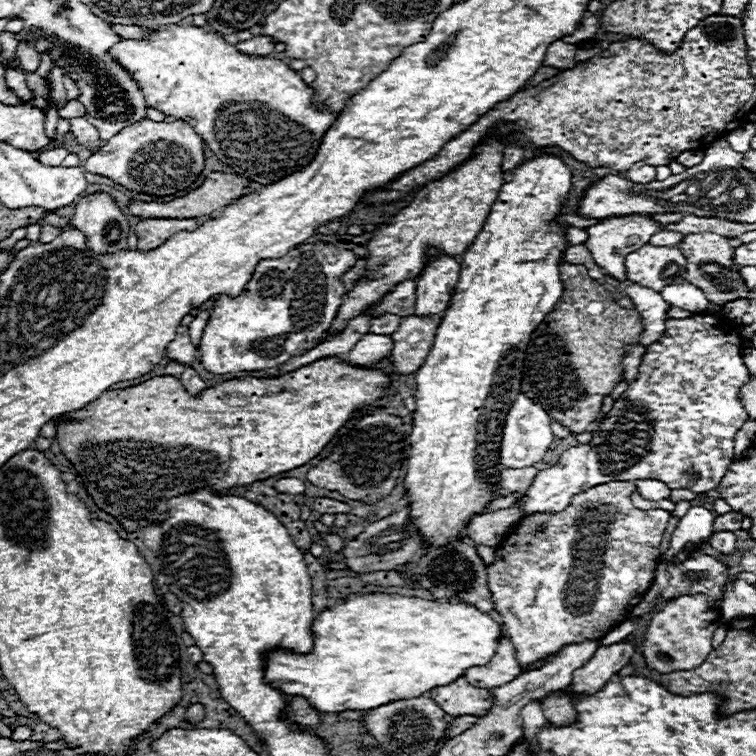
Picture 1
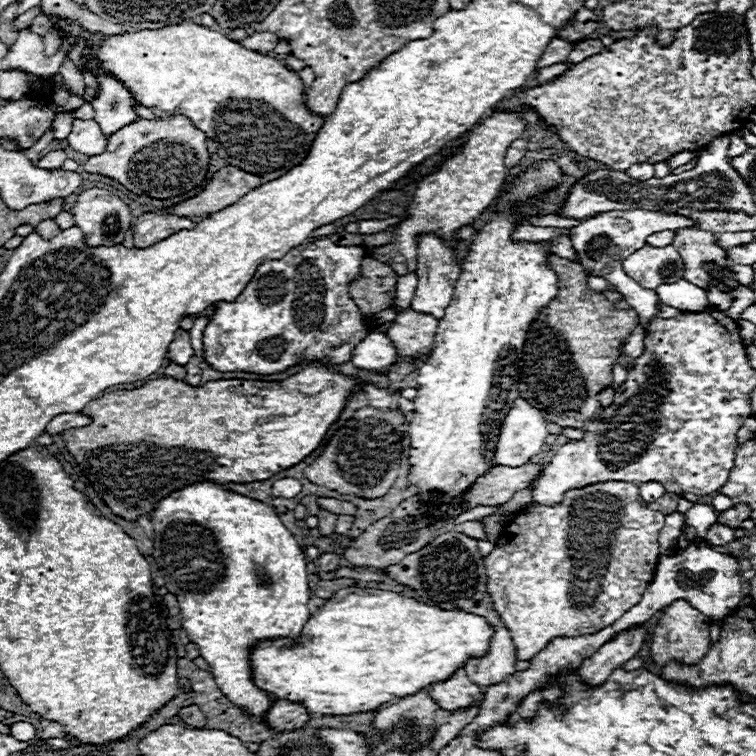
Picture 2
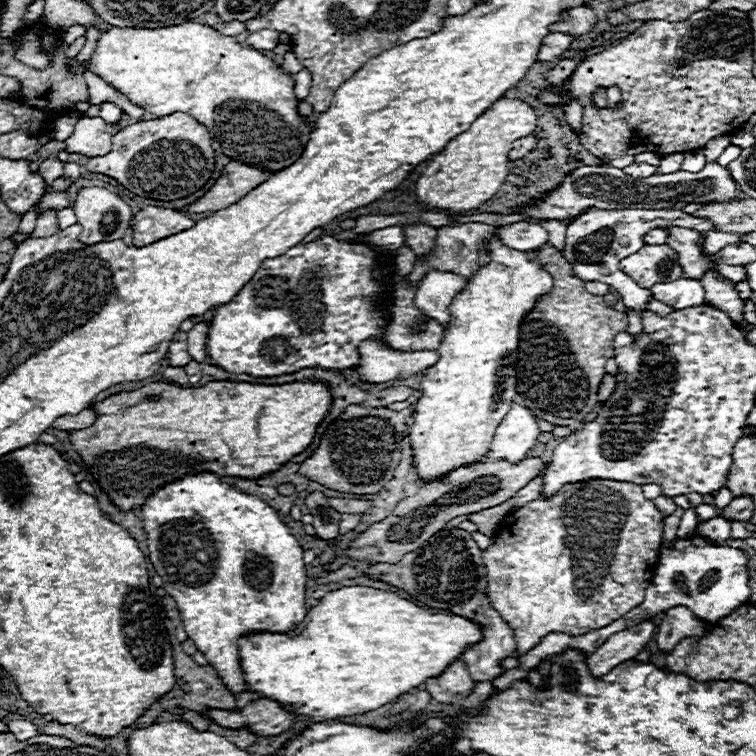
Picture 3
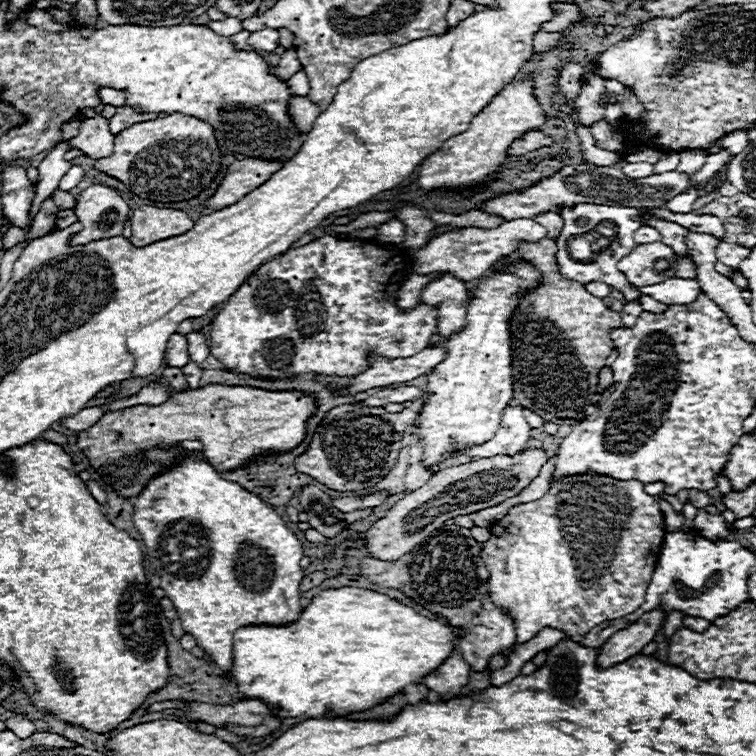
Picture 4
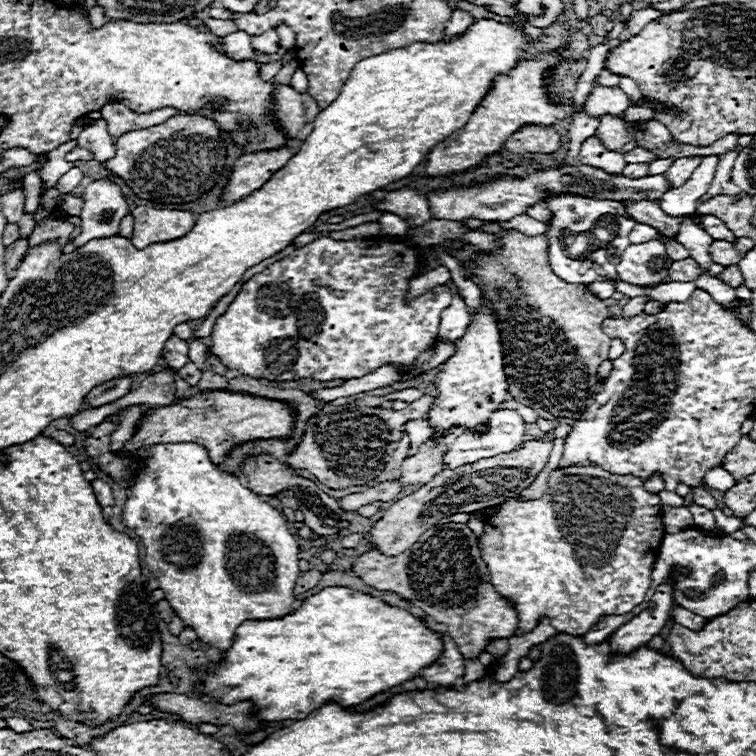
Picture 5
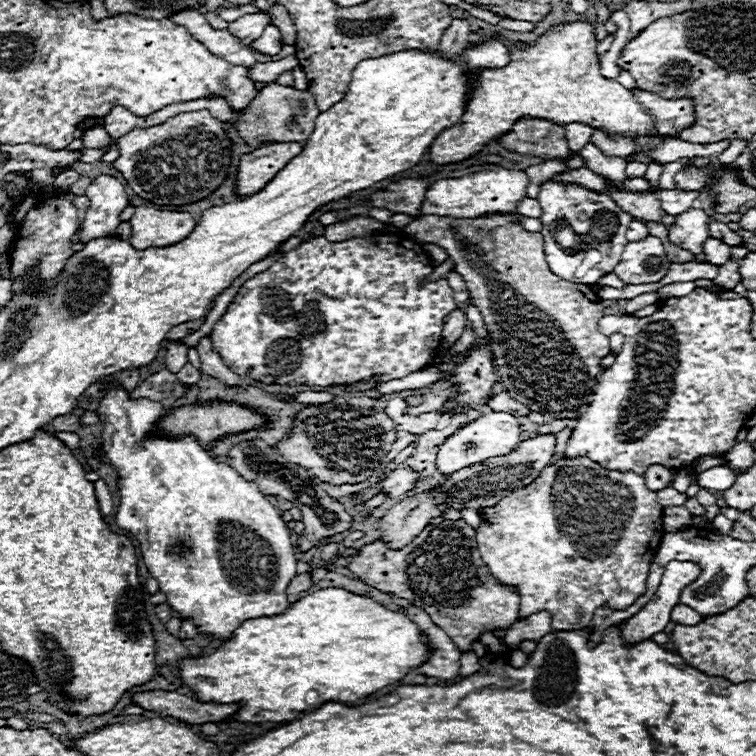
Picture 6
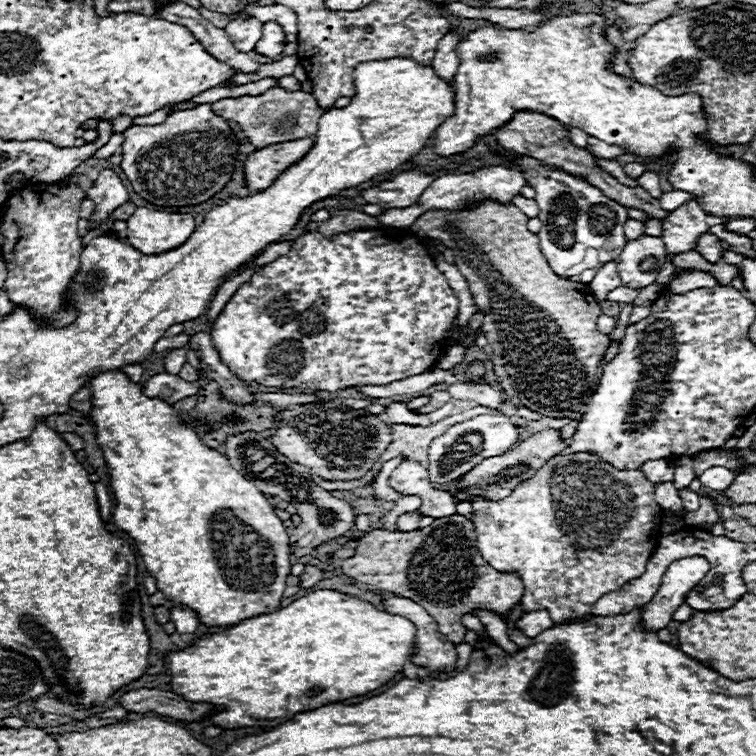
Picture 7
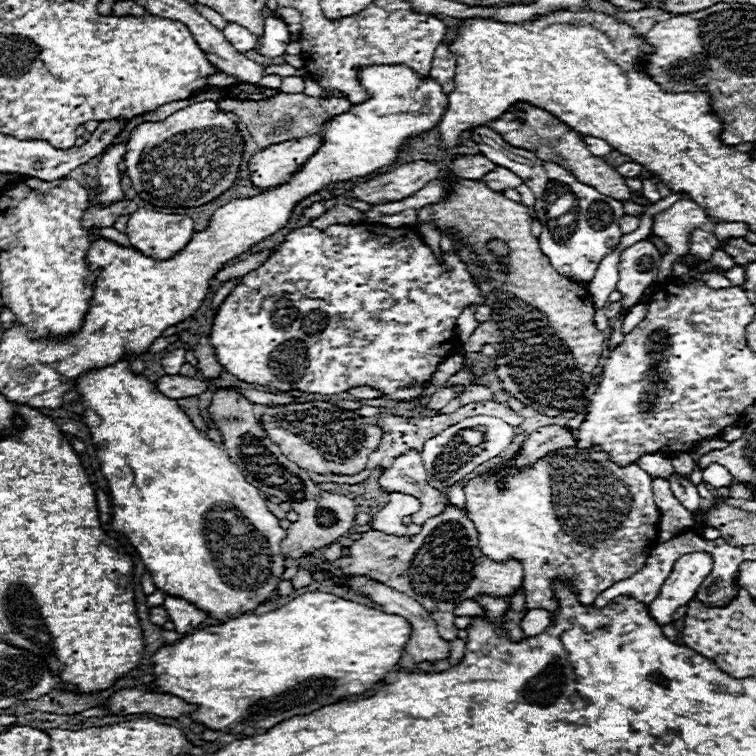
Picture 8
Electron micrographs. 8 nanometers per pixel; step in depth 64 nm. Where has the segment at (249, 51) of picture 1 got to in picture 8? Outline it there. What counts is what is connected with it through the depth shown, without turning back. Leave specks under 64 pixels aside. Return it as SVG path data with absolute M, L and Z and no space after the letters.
M268 16L264 20L264 34L262 34L258 52L262 56L276 58L276 56L284 54L288 42L290 42L290 32L288 32L286 24L276 16Z

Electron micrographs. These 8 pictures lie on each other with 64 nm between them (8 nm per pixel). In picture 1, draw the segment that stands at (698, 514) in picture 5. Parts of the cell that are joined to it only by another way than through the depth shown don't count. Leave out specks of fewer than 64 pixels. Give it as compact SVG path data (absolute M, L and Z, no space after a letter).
M718 532L710 538L710 546L720 554L732 554L736 550L736 536L732 532Z

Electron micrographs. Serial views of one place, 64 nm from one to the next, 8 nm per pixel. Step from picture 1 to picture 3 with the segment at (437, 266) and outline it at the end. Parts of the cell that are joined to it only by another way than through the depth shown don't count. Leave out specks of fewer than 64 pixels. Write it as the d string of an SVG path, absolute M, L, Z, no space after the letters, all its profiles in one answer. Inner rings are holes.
M408 224L404 226L406 244L416 252L416 256L428 256L436 248L436 228L428 224ZM428 270L416 288L414 304L426 316L438 320L444 326L450 320L448 306L452 304L456 292L464 288L464 284L466 280L454 272Z

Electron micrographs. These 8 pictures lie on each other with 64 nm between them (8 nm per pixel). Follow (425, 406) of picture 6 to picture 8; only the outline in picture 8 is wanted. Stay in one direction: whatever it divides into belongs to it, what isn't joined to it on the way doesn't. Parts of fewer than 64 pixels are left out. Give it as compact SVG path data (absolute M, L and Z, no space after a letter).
M448 386L448 388L440 388L440 390L436 390L436 392L432 394L428 408L430 408L430 410L440 410L440 408L444 408L452 398L454 398L454 392L452 392L450 386Z

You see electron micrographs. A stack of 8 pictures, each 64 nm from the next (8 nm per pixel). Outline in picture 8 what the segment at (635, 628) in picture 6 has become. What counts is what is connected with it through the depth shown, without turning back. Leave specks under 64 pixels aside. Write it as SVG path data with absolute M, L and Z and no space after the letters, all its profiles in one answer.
M694 552L676 560L672 572L664 580L658 596L648 604L648 614L658 626L672 622L672 614L688 604L698 586L712 570L712 558L706 552Z

